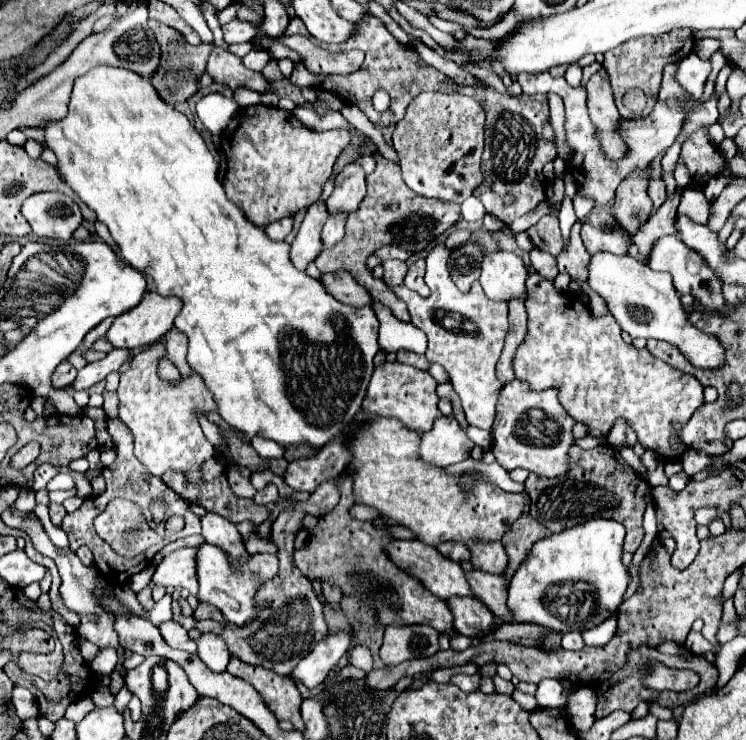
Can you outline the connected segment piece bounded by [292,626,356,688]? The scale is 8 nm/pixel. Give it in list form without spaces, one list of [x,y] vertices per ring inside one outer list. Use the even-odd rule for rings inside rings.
[[[352,626],[350,632],[340,630],[340,632],[324,636],[316,644],[316,648],[306,658],[300,660],[300,664],[292,672],[292,678],[294,680],[302,680],[308,688],[316,688],[318,684],[322,684],[326,680],[328,672],[348,652],[350,638],[352,638],[354,632],[356,632],[356,628]]]

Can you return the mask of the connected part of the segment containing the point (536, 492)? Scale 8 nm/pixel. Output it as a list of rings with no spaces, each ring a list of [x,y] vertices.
[[[572,446],[570,450],[570,470],[556,478],[540,478],[530,474],[526,478],[526,492],[530,496],[530,514],[548,526],[550,532],[562,532],[566,528],[578,526],[588,518],[612,518],[626,528],[624,552],[634,554],[644,538],[642,514],[646,508],[648,486],[644,478],[636,472],[632,476],[632,468],[622,460],[622,456],[612,450],[612,446],[596,446],[590,450],[582,450]]]

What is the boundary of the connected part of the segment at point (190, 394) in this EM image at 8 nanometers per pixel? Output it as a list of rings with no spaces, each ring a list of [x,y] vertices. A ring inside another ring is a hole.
[[[156,342],[150,350],[140,352],[138,356],[134,356],[134,360],[130,362],[130,368],[126,372],[120,372],[120,386],[118,386],[118,410],[120,410],[120,420],[132,430],[134,434],[134,454],[136,458],[146,466],[148,472],[152,472],[154,476],[162,476],[164,470],[174,468],[174,470],[184,470],[188,474],[188,478],[192,478],[192,482],[196,482],[196,466],[200,466],[200,462],[206,462],[208,458],[214,458],[214,446],[202,436],[202,428],[192,412],[192,408],[200,408],[202,414],[204,410],[214,410],[212,406],[212,396],[208,394],[206,386],[200,382],[198,374],[192,374],[186,380],[180,380],[178,384],[166,384],[158,378],[156,368],[158,368],[158,360],[166,354],[166,344],[164,342]]]

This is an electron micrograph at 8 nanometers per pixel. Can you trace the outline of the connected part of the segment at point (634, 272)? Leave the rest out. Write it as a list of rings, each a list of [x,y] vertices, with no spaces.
[[[608,252],[592,256],[588,270],[588,284],[606,300],[612,316],[632,338],[664,340],[676,346],[680,354],[684,354],[684,358],[700,370],[718,370],[720,366],[724,366],[726,356],[722,342],[714,334],[702,332],[688,322],[688,314],[680,304],[680,298],[668,274],[650,270],[630,254],[616,256]]]

